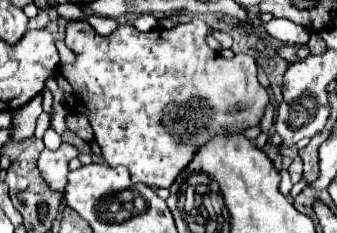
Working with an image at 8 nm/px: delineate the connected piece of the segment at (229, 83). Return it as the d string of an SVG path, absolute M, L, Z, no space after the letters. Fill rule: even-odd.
M193 19L191 23L187 25L177 25L173 29L153 29L149 33L141 33L137 31L133 25L119 25L111 35L103 37L99 33L95 33L95 29L87 23L87 21L71 21L67 25L67 35L65 35L65 45L73 51L77 51L77 61L73 65L59 65L59 71L57 71L57 83L61 81L61 75L67 83L67 93L65 93L65 99L67 99L67 107L69 111L77 111L77 113L83 113L91 127L93 127L93 133L95 133L95 141L97 145L101 147L101 157L105 163L109 163L111 167L117 167L117 165L125 165L131 173L131 181L133 183L145 183L147 187L153 187L153 189L159 189L159 187L171 187L171 183L175 181L175 177L185 169L185 165L191 161L191 157L195 155L195 151L205 145L211 137L215 137L217 133L243 133L247 127L253 127L261 121L263 117L263 111L265 111L265 105L269 103L269 95L267 95L267 89L261 87L261 83L257 81L257 63L251 55L235 55L233 59L223 59L217 51L213 51L209 45L207 45L207 33L209 33L209 27L201 21L201 19ZM181 113L189 113L189 117L183 117L183 127L177 127L175 123L181 119Z

